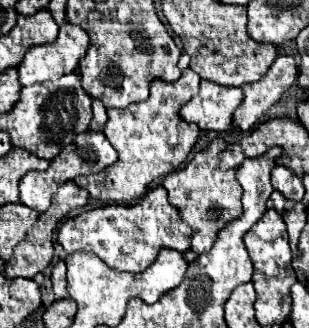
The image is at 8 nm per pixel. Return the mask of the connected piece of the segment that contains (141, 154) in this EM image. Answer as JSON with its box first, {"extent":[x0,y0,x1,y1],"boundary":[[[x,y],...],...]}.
{"extent":[74,68,200,204],"boundary":[[[186,68],[182,76],[172,84],[166,84],[164,80],[154,80],[150,84],[148,100],[130,104],[128,108],[110,108],[104,134],[116,148],[120,158],[116,160],[116,164],[104,168],[102,172],[92,176],[78,176],[74,182],[86,188],[92,198],[102,202],[128,204],[142,198],[152,182],[180,168],[180,164],[188,158],[188,154],[196,144],[200,128],[196,128],[196,124],[192,122],[182,120],[178,112],[182,104],[194,96],[192,88],[196,90],[198,86],[200,76],[196,76],[196,72]]]}

